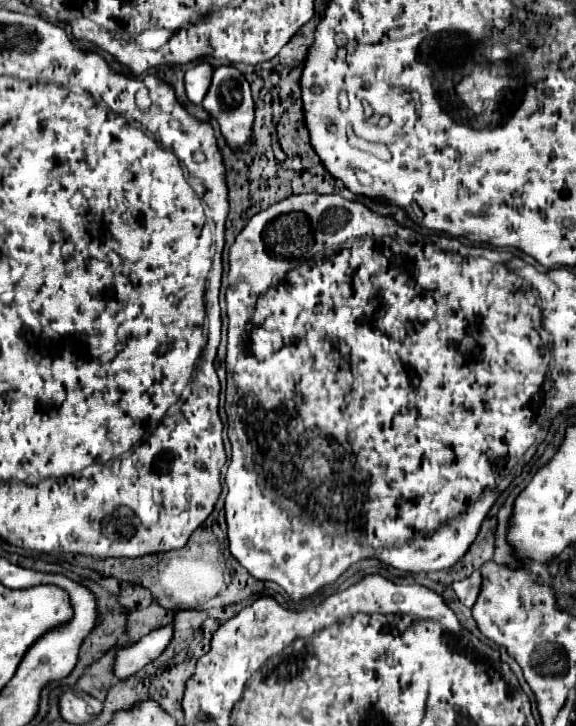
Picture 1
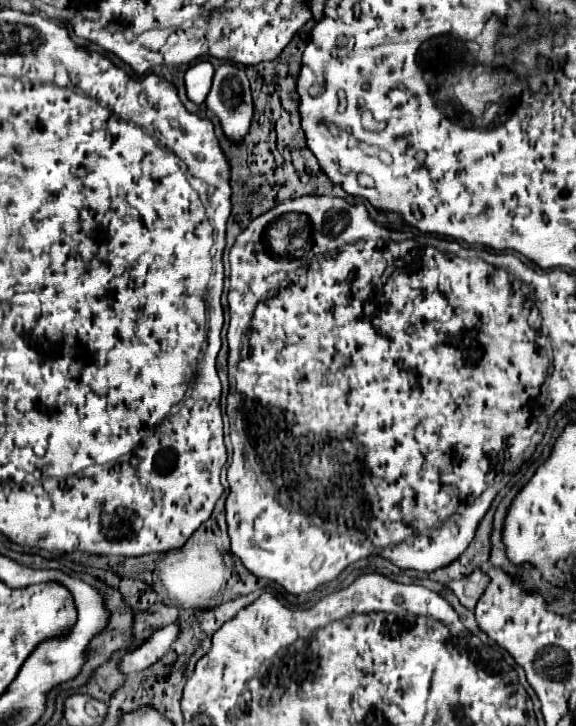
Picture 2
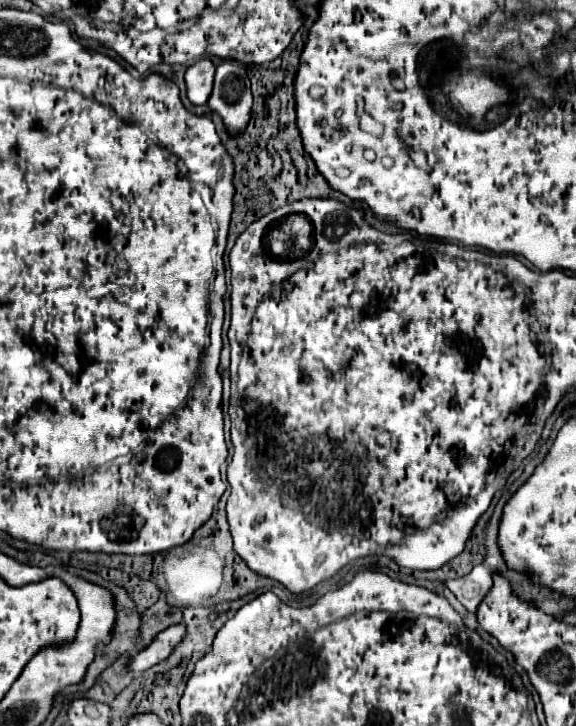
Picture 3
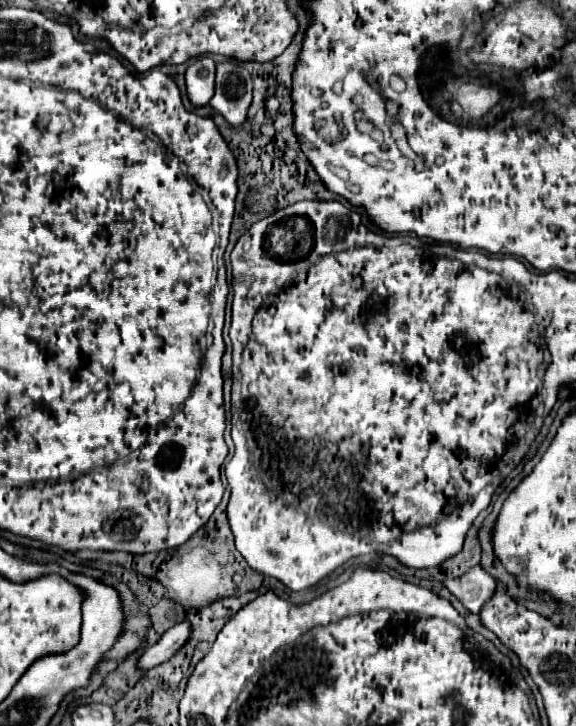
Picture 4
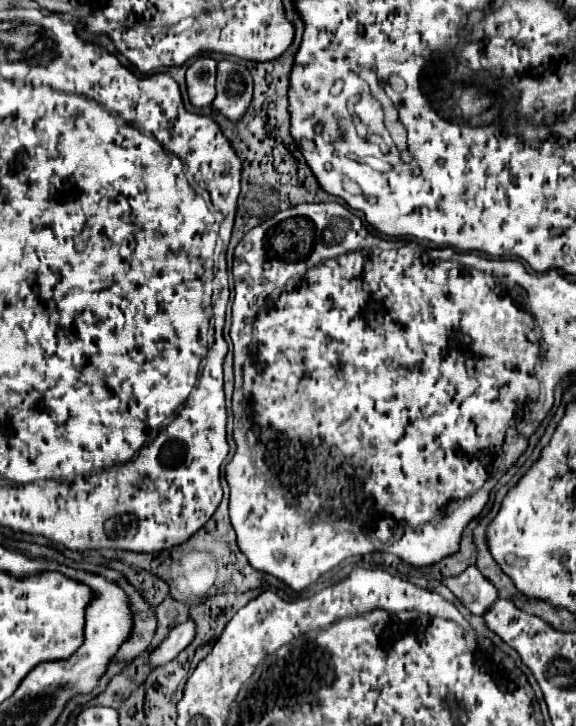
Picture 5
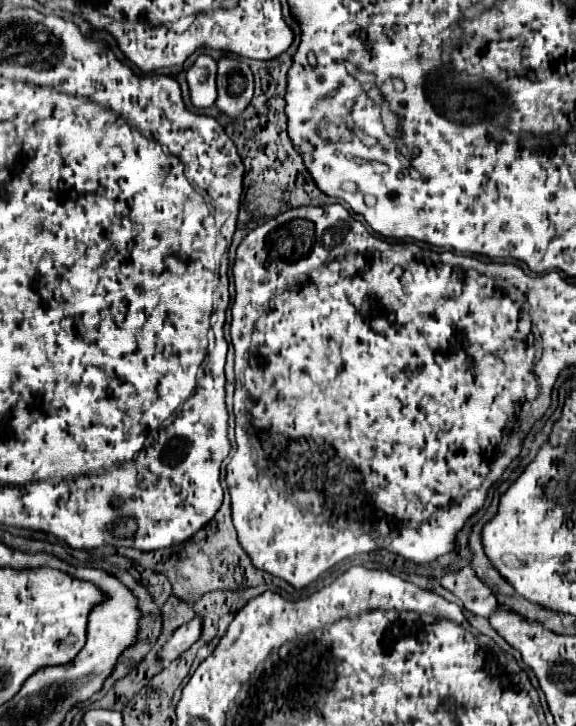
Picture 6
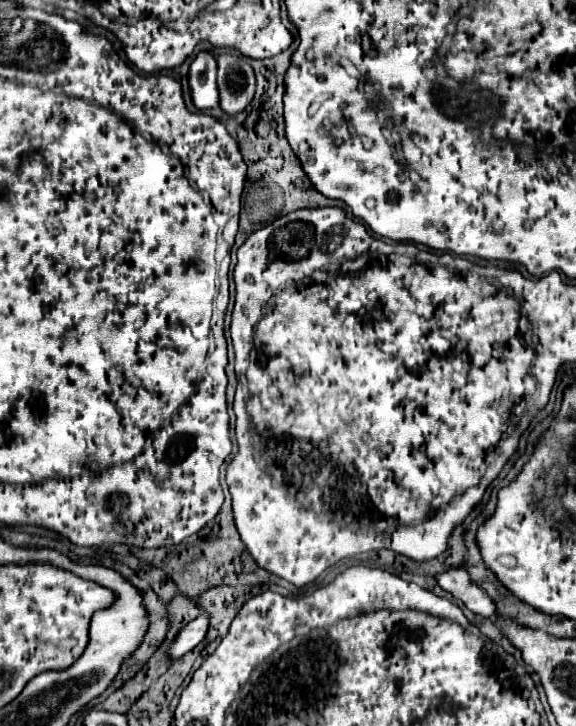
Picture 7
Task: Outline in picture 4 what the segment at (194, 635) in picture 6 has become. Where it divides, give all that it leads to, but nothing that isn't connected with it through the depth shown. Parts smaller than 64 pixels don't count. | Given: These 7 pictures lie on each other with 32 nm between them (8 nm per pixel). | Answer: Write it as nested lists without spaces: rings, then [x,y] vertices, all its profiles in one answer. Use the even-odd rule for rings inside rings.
[[[180,622],[176,626],[172,626],[154,646],[150,646],[142,658],[140,658],[140,664],[138,668],[154,668],[162,662],[168,662],[192,636],[192,626],[190,622]]]

